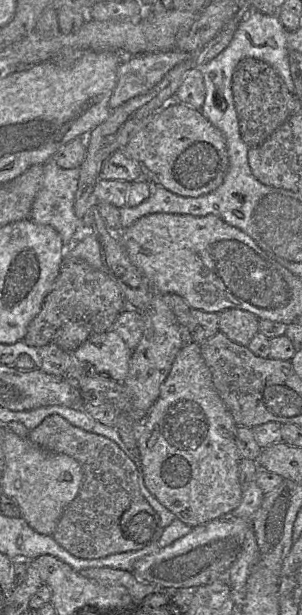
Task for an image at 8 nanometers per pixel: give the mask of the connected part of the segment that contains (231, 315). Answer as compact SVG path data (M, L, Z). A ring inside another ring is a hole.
M230 308L219 313L219 331L231 341L247 346L259 331L259 320L252 312Z

